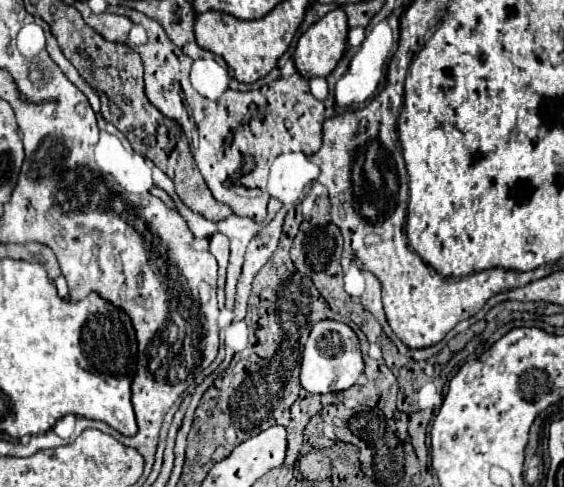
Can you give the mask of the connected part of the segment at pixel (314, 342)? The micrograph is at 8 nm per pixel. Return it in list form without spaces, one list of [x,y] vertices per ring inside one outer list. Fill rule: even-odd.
[[[320,321],[314,325],[310,331],[310,337],[304,345],[304,357],[302,357],[302,371],[300,371],[300,381],[302,387],[308,393],[330,393],[330,391],[344,391],[350,389],[356,379],[364,371],[364,361],[362,361],[362,351],[356,333],[338,321]]]

